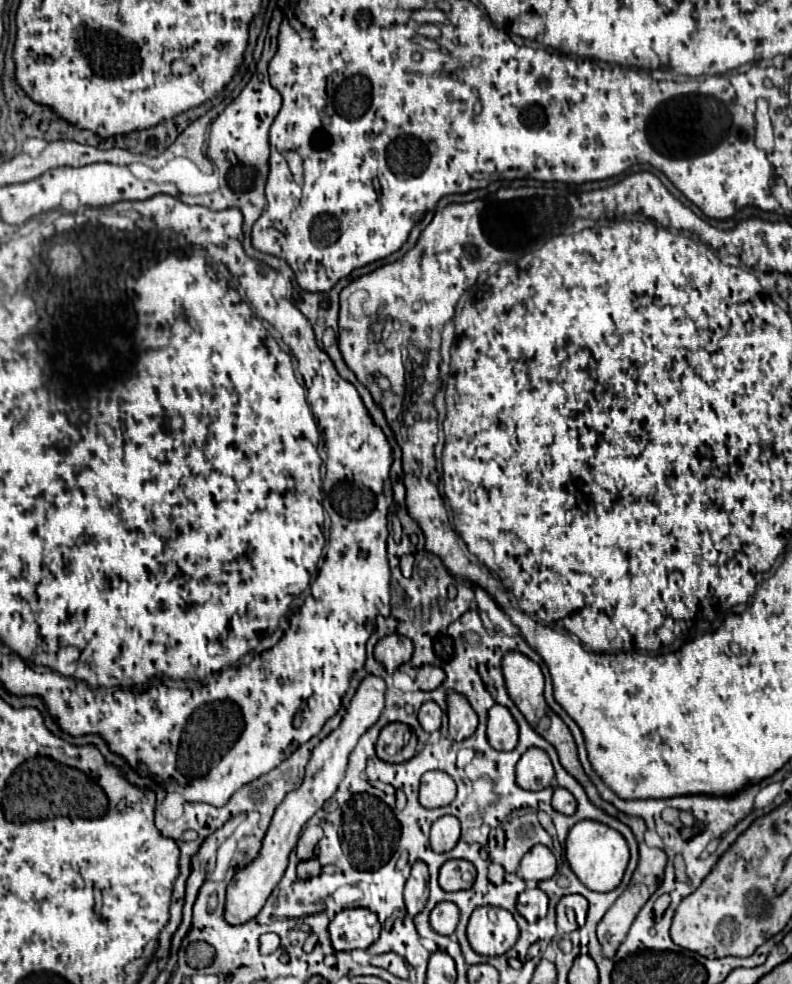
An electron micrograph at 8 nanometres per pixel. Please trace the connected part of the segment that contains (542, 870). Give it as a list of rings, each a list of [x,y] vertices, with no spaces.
[[[536,845],[532,847],[520,861],[518,867],[518,875],[524,881],[544,881],[550,879],[556,873],[556,857],[554,853],[544,847],[544,845]]]

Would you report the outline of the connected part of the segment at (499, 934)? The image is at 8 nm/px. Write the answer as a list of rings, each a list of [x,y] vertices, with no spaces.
[[[478,907],[468,923],[468,941],[484,957],[504,955],[516,945],[520,927],[510,911],[502,907]]]

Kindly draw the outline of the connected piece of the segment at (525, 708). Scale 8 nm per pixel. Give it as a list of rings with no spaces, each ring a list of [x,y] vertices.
[[[508,653],[502,659],[506,689],[516,707],[524,713],[532,727],[544,717],[544,675],[540,665],[522,653]]]

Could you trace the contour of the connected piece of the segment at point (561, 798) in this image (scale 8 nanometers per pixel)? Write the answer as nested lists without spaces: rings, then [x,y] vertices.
[[[556,787],[554,797],[552,797],[552,807],[564,815],[572,815],[576,811],[576,799],[568,789]]]

